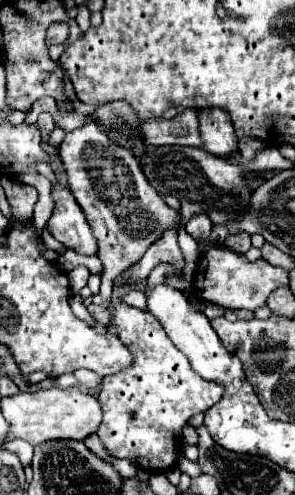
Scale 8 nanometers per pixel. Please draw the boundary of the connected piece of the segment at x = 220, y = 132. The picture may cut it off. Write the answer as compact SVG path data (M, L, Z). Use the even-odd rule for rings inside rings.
M202 109L198 113L198 121L204 139L202 149L218 157L228 157L236 151L236 133L230 115L224 109Z

